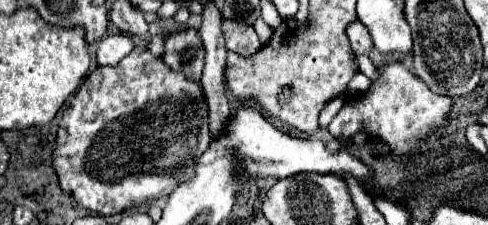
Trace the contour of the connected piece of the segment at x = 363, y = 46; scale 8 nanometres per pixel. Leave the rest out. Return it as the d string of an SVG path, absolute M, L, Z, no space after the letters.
M354 21L346 27L346 35L350 39L350 47L356 55L368 55L372 49L372 37L370 33L364 29L364 25L360 21Z

